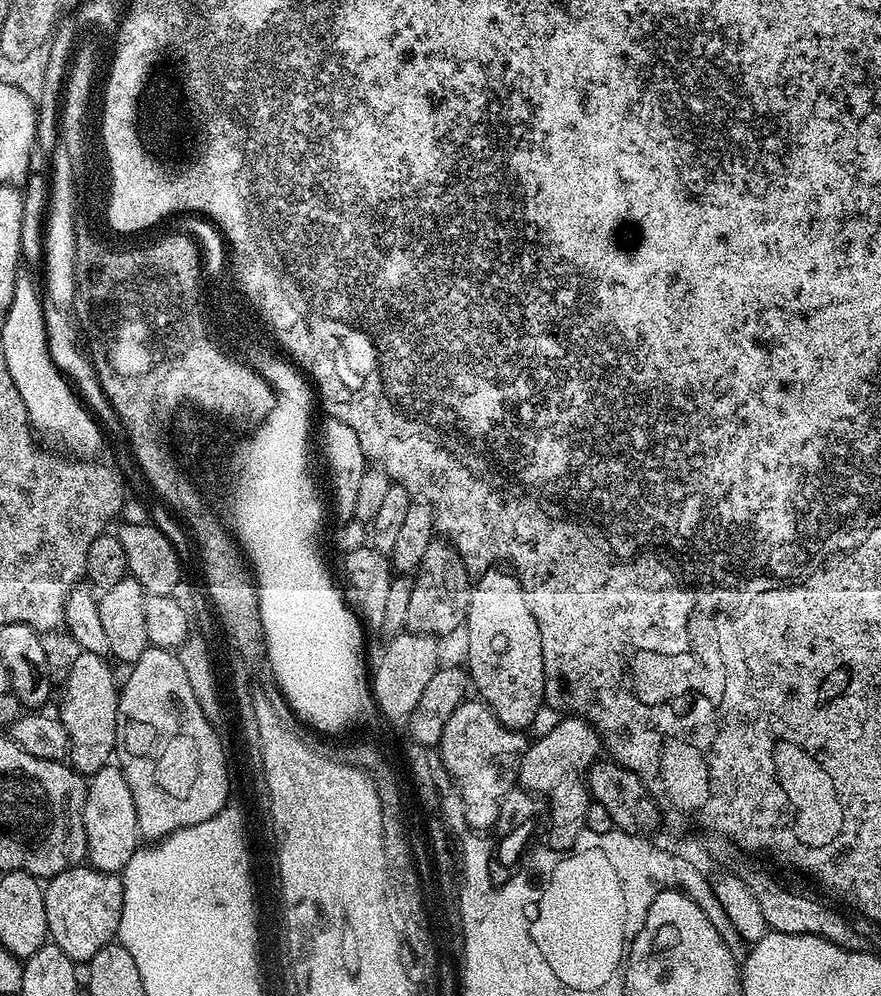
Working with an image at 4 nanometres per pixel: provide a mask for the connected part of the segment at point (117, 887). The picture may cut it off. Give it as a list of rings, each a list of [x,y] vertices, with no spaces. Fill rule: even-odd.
[[[77,866],[51,877],[43,885],[46,902],[46,922],[51,943],[57,944],[62,954],[77,962],[87,962],[102,950],[102,946],[117,939],[124,905],[124,881],[115,872],[100,872],[91,866]]]

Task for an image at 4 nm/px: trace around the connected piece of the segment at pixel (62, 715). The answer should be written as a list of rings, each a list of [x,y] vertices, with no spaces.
[[[80,650],[75,653],[68,677],[64,680],[64,697],[60,700],[58,719],[68,735],[68,756],[71,767],[81,774],[102,770],[113,759],[116,751],[118,702],[120,688],[112,677],[113,665],[98,654]]]

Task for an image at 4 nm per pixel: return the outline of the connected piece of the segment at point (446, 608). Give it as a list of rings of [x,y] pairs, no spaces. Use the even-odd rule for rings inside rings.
[[[433,538],[422,554],[422,562],[414,576],[414,590],[410,590],[410,610],[406,621],[407,631],[420,636],[442,637],[467,621],[468,603],[473,581],[468,580],[469,565],[464,563],[460,553],[447,542]]]

